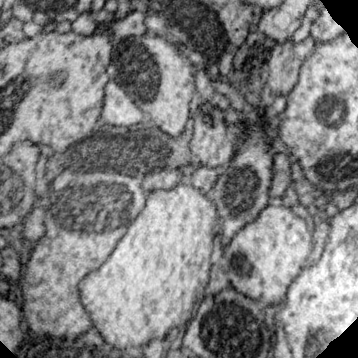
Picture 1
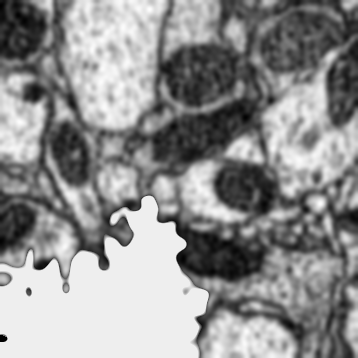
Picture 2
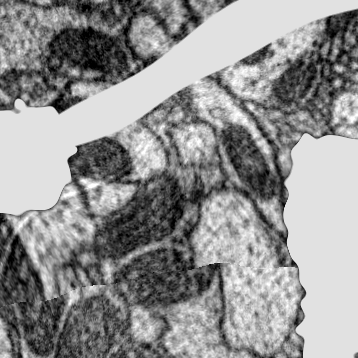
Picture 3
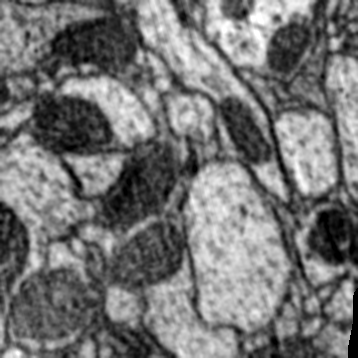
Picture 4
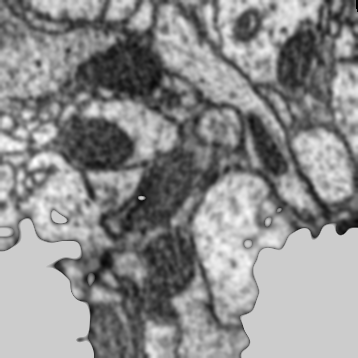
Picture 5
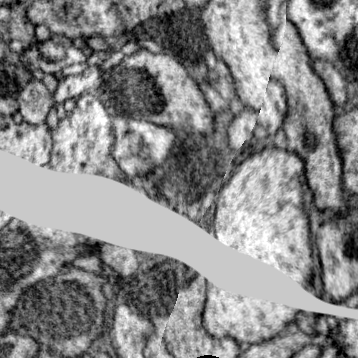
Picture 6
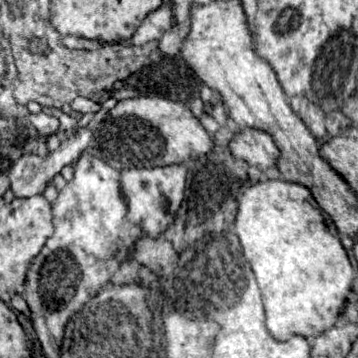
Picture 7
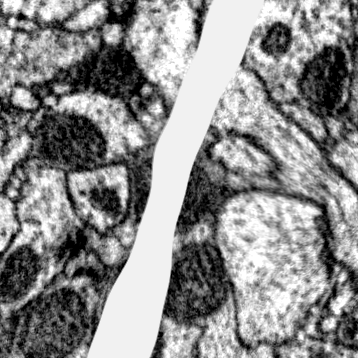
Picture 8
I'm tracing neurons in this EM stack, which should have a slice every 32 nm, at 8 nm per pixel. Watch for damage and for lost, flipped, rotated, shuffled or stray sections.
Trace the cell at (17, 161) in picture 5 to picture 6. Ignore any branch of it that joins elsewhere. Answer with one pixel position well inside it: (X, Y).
(49, 80)

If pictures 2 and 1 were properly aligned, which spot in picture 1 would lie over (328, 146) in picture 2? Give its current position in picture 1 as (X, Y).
(45, 64)

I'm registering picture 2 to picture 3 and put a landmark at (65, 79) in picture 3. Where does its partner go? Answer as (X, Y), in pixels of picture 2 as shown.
(247, 230)

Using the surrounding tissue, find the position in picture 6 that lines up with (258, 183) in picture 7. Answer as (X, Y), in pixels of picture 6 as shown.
(260, 151)

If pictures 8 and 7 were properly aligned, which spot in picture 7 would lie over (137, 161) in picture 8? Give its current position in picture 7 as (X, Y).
(198, 164)

